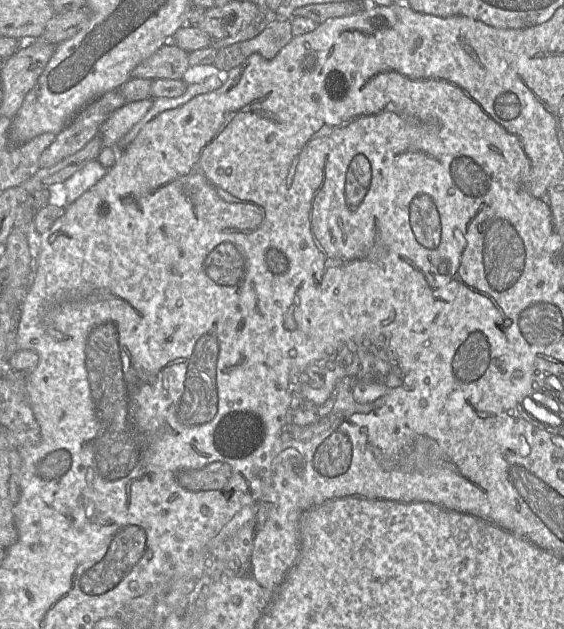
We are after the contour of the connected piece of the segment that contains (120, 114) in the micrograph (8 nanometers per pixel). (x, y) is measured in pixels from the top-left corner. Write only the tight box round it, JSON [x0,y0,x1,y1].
[99,98,153,147]

